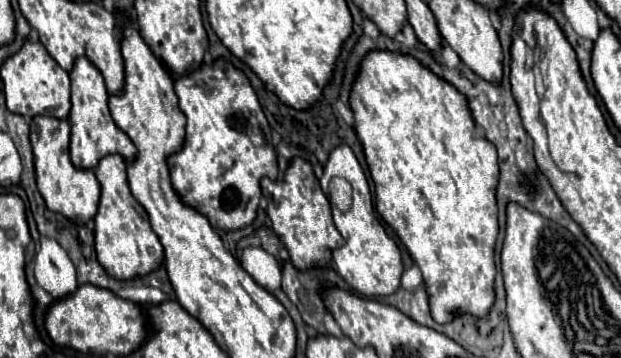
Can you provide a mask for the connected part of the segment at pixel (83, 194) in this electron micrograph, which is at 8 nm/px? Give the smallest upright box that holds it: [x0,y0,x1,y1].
[30,115,100,225]

